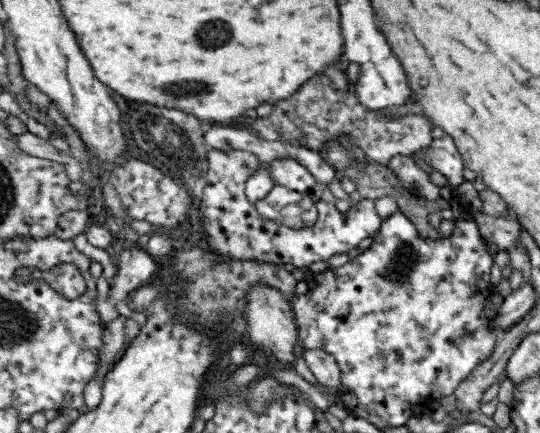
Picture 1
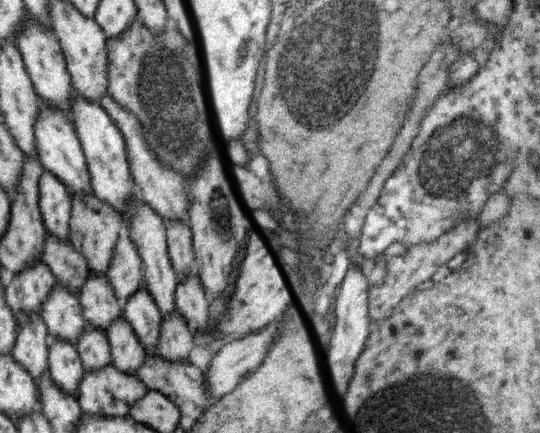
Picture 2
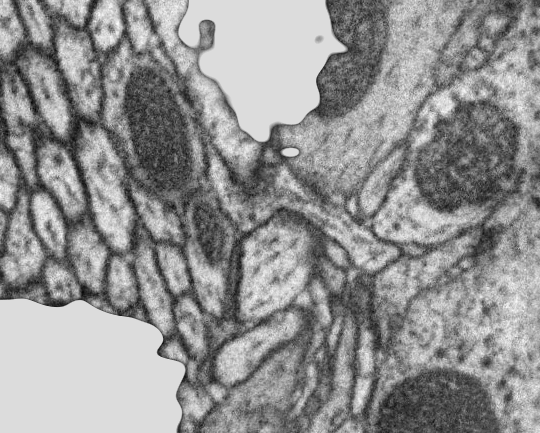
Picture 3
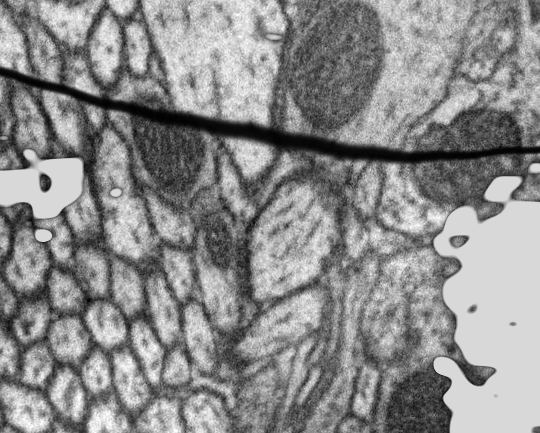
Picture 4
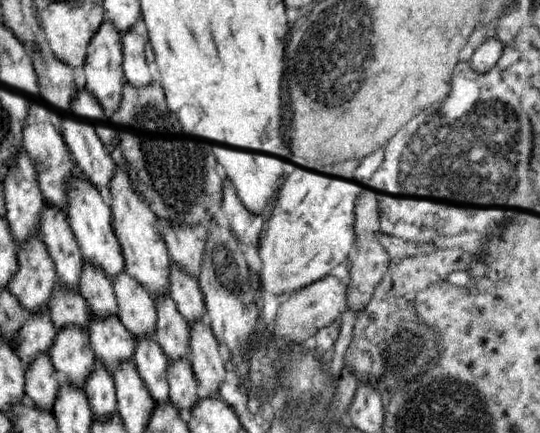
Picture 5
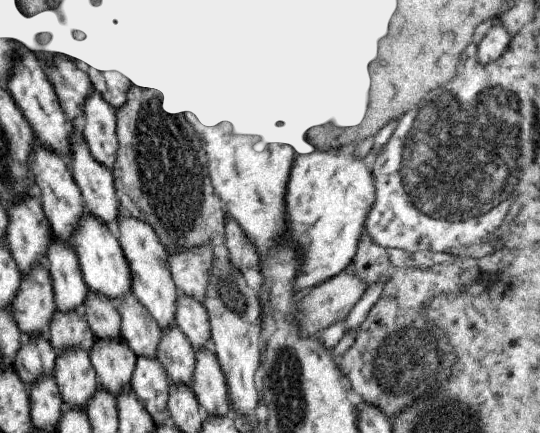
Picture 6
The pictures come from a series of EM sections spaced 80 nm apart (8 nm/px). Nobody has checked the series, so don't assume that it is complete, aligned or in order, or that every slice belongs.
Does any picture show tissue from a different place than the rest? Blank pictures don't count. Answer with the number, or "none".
1

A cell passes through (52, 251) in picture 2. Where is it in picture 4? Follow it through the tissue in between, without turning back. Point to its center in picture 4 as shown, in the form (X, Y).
(65, 297)

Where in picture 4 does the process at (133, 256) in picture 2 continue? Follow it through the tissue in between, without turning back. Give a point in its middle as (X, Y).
(126, 291)

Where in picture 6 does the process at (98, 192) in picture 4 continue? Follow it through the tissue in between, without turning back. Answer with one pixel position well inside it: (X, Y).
(151, 283)

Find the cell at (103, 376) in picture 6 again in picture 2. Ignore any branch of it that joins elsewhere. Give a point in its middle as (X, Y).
(97, 303)

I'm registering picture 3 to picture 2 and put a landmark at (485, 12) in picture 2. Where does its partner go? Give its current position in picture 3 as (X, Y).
(490, 10)

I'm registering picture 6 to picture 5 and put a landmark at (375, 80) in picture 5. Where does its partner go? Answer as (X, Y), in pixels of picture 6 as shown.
(378, 71)

